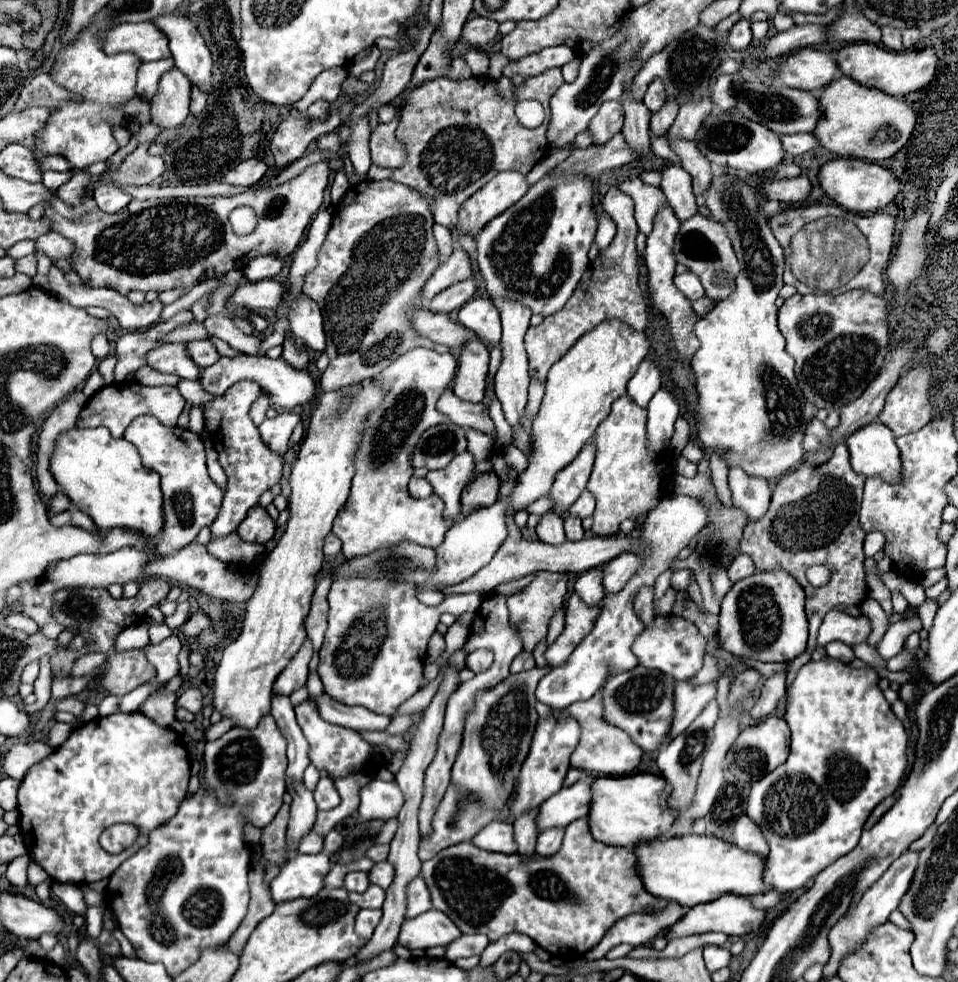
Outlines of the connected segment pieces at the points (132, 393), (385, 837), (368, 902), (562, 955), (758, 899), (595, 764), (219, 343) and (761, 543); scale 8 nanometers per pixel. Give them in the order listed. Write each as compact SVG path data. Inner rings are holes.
M126 380L126 382L114 382L110 386L100 388L80 410L76 428L94 428L94 426L106 426L114 438L122 438L128 424L140 416L140 414L152 414L156 416L164 426L176 426L176 420L184 408L186 400L180 396L178 388L174 386L142 386L140 382Z
M392 818L390 822L386 822L384 828L382 828L382 832L376 836L376 844L388 844L394 838L396 828L398 828L398 820L396 818Z
M370 886L370 890L366 890L366 894L350 894L350 902L354 902L360 908L382 908L384 904L384 890L380 886Z
M578 818L574 820L568 828L566 828L566 836L564 836L564 842L560 846L560 850L552 856L540 856L540 854L532 854L532 856L520 856L520 854L498 854L498 852L488 852L488 850L480 850L476 848L472 842L460 842L458 846L450 846L442 852L438 852L430 862L424 862L422 864L422 878L432 894L432 908L444 912L450 916L450 920L462 930L462 934L486 934L490 942L496 942L498 938L502 938L504 934L510 934L510 932L520 932L520 934L526 934L530 936L540 948L548 950L554 958L560 958L564 962L572 962L572 960L578 960L582 958L588 950L592 950L600 940L602 936L616 924L616 920L628 916L628 914L634 914L634 912L642 912L646 906L652 906L654 912L662 910L666 906L664 900L660 898L654 898L652 894L648 894L644 890L644 884L636 872L636 858L634 858L634 852L630 848L622 848L622 846L608 846L608 844L602 844L602 842L594 842L592 834L590 834L590 826L588 826L588 818Z
M772 890L772 892L768 892L768 894L762 894L762 896L752 896L750 900L754 902L754 906L758 906L758 908L774 908L780 900L782 900L782 892L776 892L776 890Z
M598 690L598 694L594 694L594 698L586 702L576 702L574 706L568 706L564 714L574 716L582 728L580 742L570 758L570 764L574 768L584 768L588 772L600 772L608 776L620 776L632 772L638 766L642 748L634 746L634 742L630 742L630 736L618 730L616 726L606 726L606 722L602 722L602 690Z
M211 337L210 341L216 346L216 349L218 350L219 354L221 356L227 356L227 357L236 357L242 354L241 352L232 349L225 341L220 340L218 338Z
M838 444L834 448L834 456L826 464L814 468L802 464L796 470L784 474L776 482L768 512L758 522L748 522L744 528L740 550L752 558L756 570L784 570L794 576L806 592L806 616L810 622L808 650L792 660L786 677L786 689L800 668L810 662L810 654L816 646L816 634L826 612L836 606L860 606L868 596L862 566L862 544L866 532L858 520L864 482L866 478L862 478L862 474L856 474L850 466L848 446ZM814 564L824 564L832 570L832 578L826 586L814 588L806 580L804 572Z

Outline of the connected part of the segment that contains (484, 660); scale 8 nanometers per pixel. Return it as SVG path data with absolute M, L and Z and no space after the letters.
M474 650L466 656L466 668L470 668L472 672L484 672L492 666L492 658L494 654L490 654L490 650Z

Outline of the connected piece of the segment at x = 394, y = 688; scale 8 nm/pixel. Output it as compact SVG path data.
M336 576L328 592L328 630L318 664L326 694L338 702L392 716L402 702L420 690L426 644L440 622L440 614L476 612L480 600L478 592L448 594L440 606L430 608L416 598L408 582Z

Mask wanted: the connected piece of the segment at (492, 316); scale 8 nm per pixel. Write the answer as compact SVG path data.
M474 298L470 302L466 302L466 306L460 308L458 312L458 320L474 330L482 340L490 342L490 372L488 376L494 379L494 374L500 366L502 360L502 350L500 350L500 314L496 310L496 306L492 304L490 298Z

